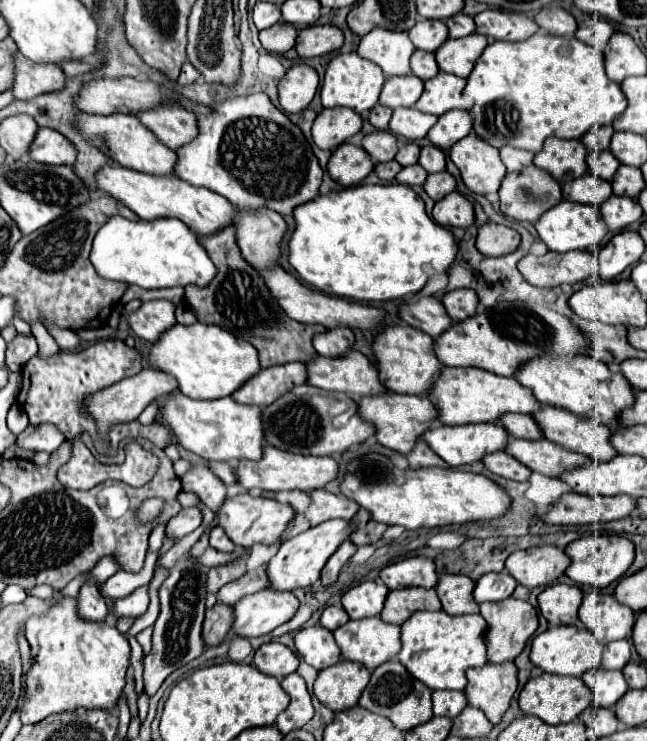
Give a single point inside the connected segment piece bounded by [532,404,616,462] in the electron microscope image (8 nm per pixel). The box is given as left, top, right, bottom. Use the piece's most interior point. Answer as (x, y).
(578, 433)

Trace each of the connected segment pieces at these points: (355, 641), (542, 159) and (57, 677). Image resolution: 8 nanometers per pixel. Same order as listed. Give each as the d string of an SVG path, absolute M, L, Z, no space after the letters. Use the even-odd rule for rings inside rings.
M376 618L348 620L344 626L334 630L342 658L362 662L368 670L394 660L400 652L400 626L388 624Z
M550 136L546 138L544 148L534 156L534 164L564 184L588 172L586 154L582 140L558 140Z
M60 598L58 604L44 616L30 618L30 622L26 622L26 640L30 644L32 666L24 678L26 696L24 706L20 708L22 724L36 724L52 714L62 714L76 708L114 708L124 688L130 658L130 644L126 636L116 630L116 626L108 626L108 622L82 622L76 614L76 600Z

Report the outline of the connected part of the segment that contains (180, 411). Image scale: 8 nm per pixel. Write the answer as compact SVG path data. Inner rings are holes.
M170 392L162 400L160 412L162 412L164 424L176 436L178 444L182 448L198 454L200 458L234 462L234 460L242 460L242 458L258 460L262 456L262 442L264 442L264 438L262 438L262 418L260 418L260 408L256 408L256 406L238 404L230 396L218 398L218 400L190 400L186 396L182 396L182 392Z

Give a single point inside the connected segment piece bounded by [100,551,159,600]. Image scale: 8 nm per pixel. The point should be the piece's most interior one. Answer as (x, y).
(116, 586)

